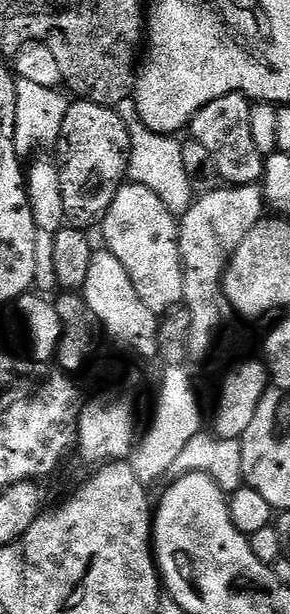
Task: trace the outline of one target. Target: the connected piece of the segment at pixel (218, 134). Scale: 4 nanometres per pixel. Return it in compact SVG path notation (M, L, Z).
M242 93L221 95L221 99L213 99L213 103L201 107L201 111L193 115L189 126L190 140L201 143L201 147L209 150L209 155L213 155L213 163L217 163L220 178L228 186L254 185L263 180L265 159L253 143L249 120L251 107L252 102Z

